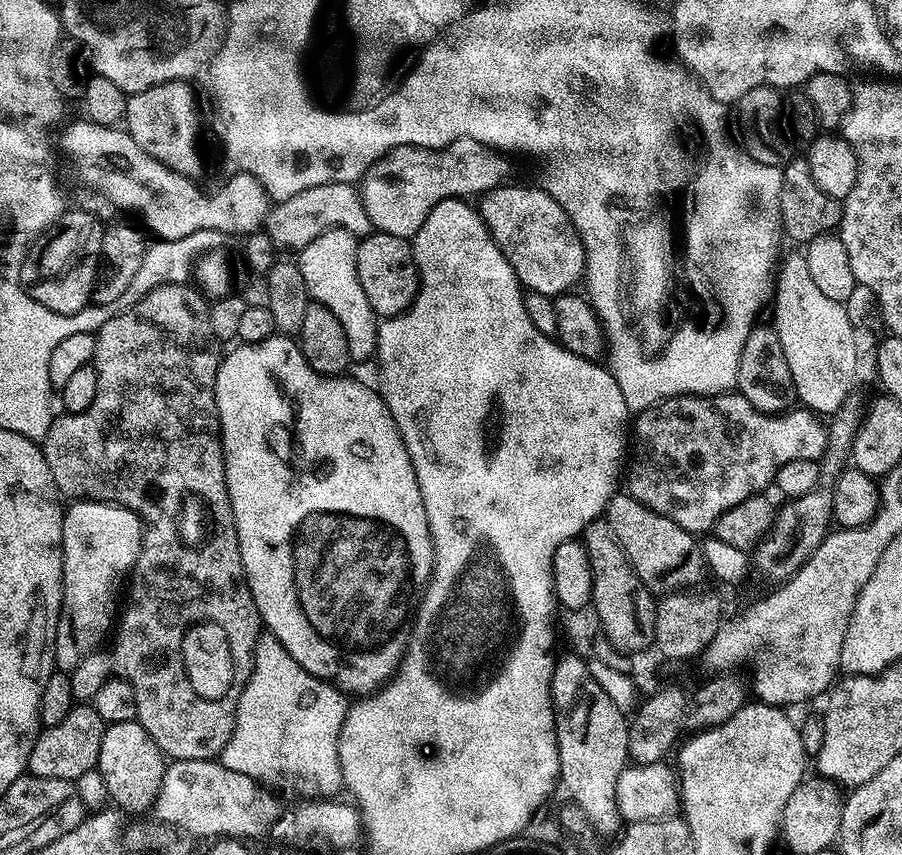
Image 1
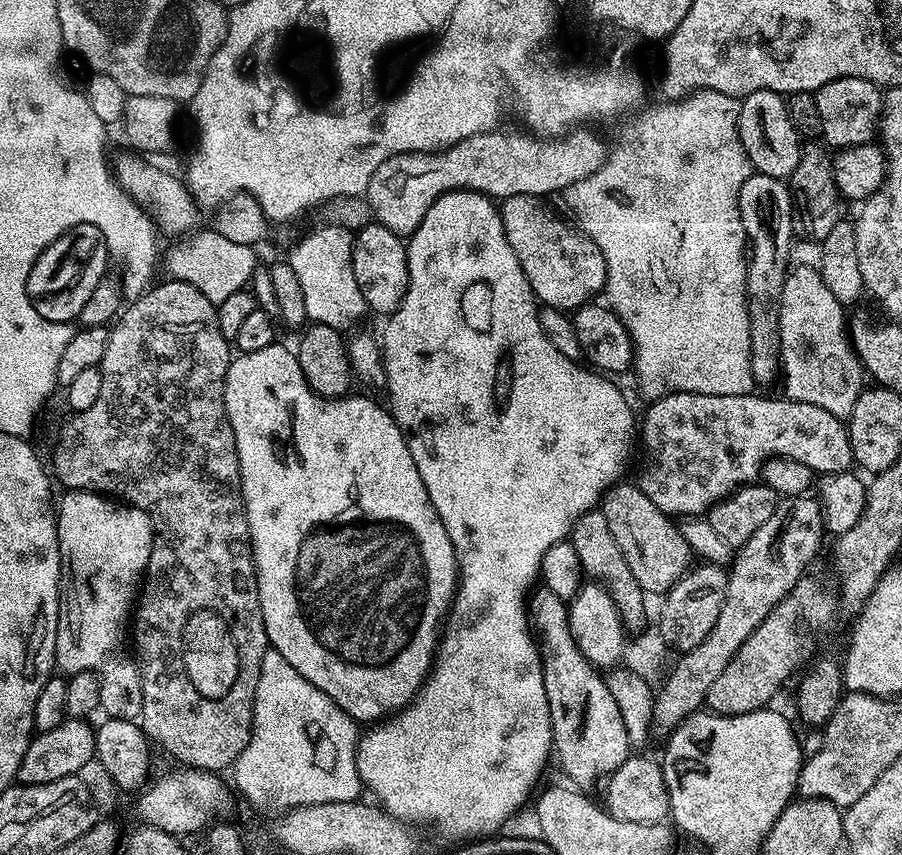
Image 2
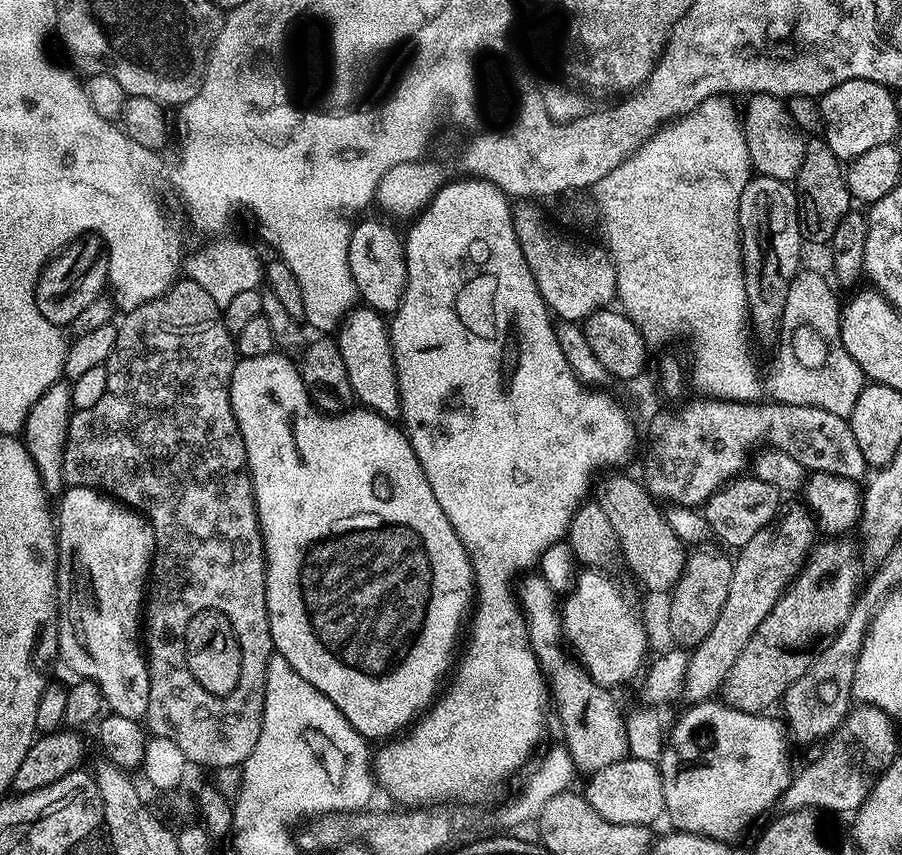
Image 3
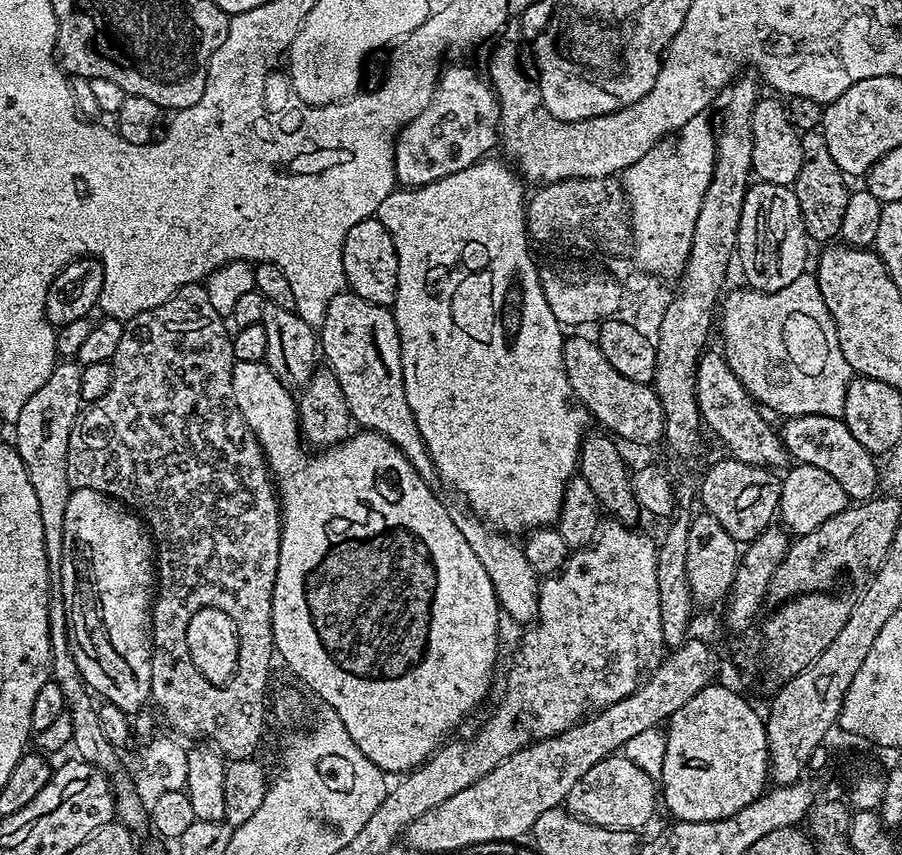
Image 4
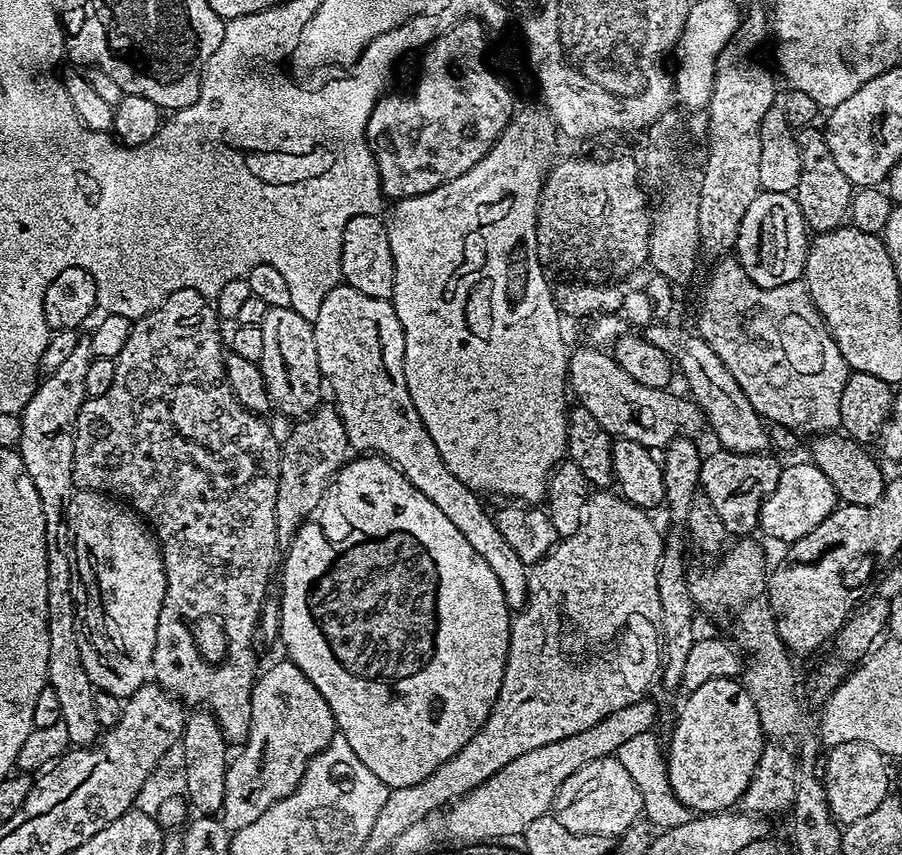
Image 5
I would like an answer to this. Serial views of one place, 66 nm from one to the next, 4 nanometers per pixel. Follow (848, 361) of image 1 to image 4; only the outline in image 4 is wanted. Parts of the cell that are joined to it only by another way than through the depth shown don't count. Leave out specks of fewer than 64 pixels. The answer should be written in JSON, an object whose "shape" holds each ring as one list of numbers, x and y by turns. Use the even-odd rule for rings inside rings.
{"shape":[[815,275,799,276,782,290,757,295,753,308,753,289,741,286,737,292,730,292,723,297,718,308,718,332,720,328,720,336,724,339,722,355,753,401,769,413,777,412,780,418,810,414,843,417,848,383,853,380,854,373,842,355,842,346,838,346,836,324,822,298]]}

